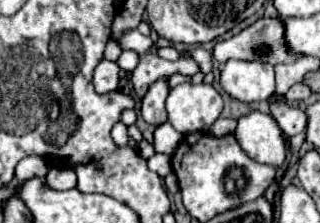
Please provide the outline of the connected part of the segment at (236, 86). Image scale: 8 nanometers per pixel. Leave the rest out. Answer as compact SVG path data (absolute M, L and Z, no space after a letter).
M227 61L221 69L221 87L225 93L241 103L263 103L275 93L273 65L261 65L259 61Z

